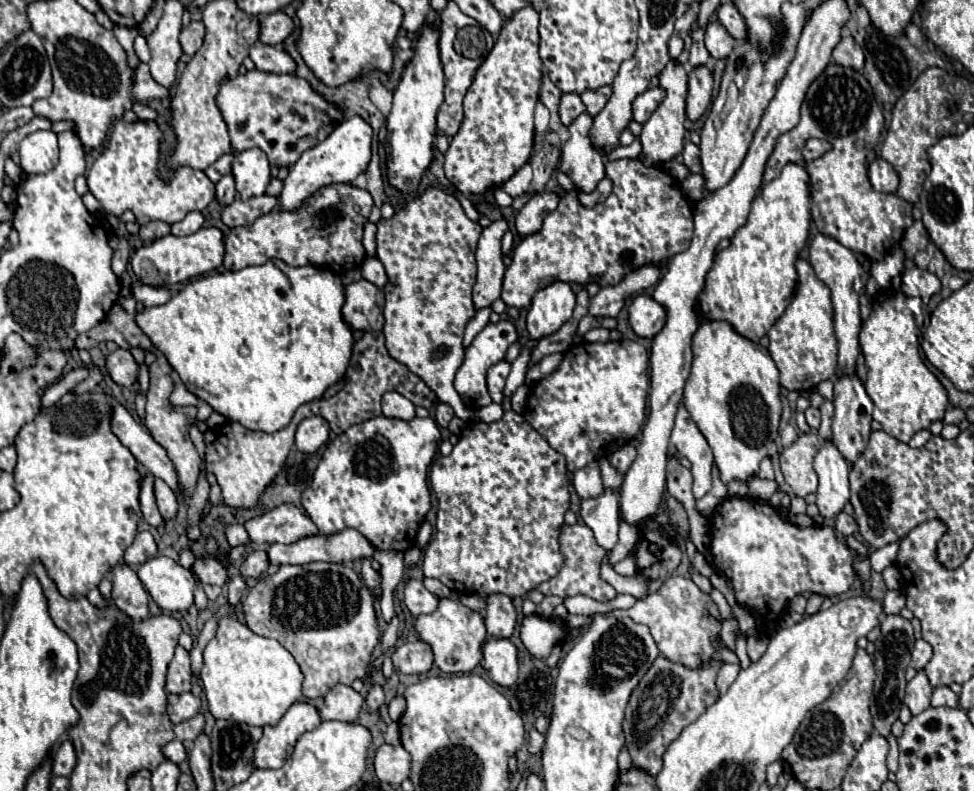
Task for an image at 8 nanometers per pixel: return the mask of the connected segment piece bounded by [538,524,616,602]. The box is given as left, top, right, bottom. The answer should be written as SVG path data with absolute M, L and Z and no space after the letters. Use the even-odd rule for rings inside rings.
M574 524L574 526L562 526L562 534L560 534L560 550L564 552L564 568L550 578L548 582L542 582L538 586L538 590L546 596L560 596L560 598L568 598L568 596L576 596L576 594L584 594L590 596L594 600L600 602L608 602L616 596L616 590L604 582L600 578L600 564L606 558L606 550L596 542L594 532L586 526L586 524Z

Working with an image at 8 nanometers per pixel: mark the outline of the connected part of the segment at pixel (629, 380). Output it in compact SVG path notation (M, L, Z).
M634 340L574 344L560 368L530 390L524 418L566 456L568 470L574 472L592 460L610 456L640 432L646 420L648 386L648 352L642 344Z

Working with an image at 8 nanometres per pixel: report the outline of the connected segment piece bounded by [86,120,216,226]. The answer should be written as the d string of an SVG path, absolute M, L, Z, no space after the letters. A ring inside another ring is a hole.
M118 120L108 136L106 150L98 156L88 172L88 188L108 214L120 216L132 210L136 222L142 226L150 220L162 220L168 224L184 220L192 210L204 210L214 198L214 182L200 170L182 166L176 168L172 180L162 180L158 170L160 148L164 132L154 120L138 120L134 124Z

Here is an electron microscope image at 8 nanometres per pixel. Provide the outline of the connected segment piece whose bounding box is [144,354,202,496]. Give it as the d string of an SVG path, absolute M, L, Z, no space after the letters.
M158 354L156 360L148 366L148 372L150 372L150 388L148 388L148 400L146 400L146 416L144 416L144 424L146 428L150 430L152 438L168 452L170 460L174 462L176 466L176 472L180 476L180 484L184 488L184 494L190 496L196 488L196 480L198 480L198 474L200 474L200 466L202 466L202 460L190 440L190 434L188 430L198 422L196 418L196 408L194 406L172 406L168 402L172 390L174 390L174 380L172 380L172 366L168 364L166 356L164 354Z

